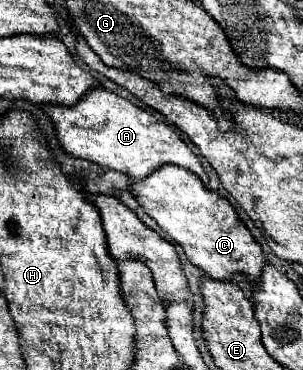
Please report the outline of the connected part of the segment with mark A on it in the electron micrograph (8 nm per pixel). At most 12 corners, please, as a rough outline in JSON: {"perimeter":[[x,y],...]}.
{"perimeter":[[93,87],[41,105],[71,157],[143,179],[207,173],[151,111]]}

